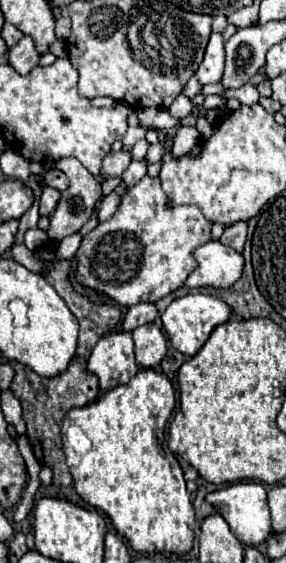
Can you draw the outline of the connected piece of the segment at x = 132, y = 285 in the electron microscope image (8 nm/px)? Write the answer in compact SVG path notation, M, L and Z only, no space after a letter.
M144 176L140 182L130 186L122 194L122 202L110 220L100 222L90 230L76 252L76 278L112 300L120 306L134 306L138 302L156 302L166 294L180 288L190 272L198 266L192 252L210 240L212 222L204 218L198 206L170 206L170 198L164 194L160 180Z

